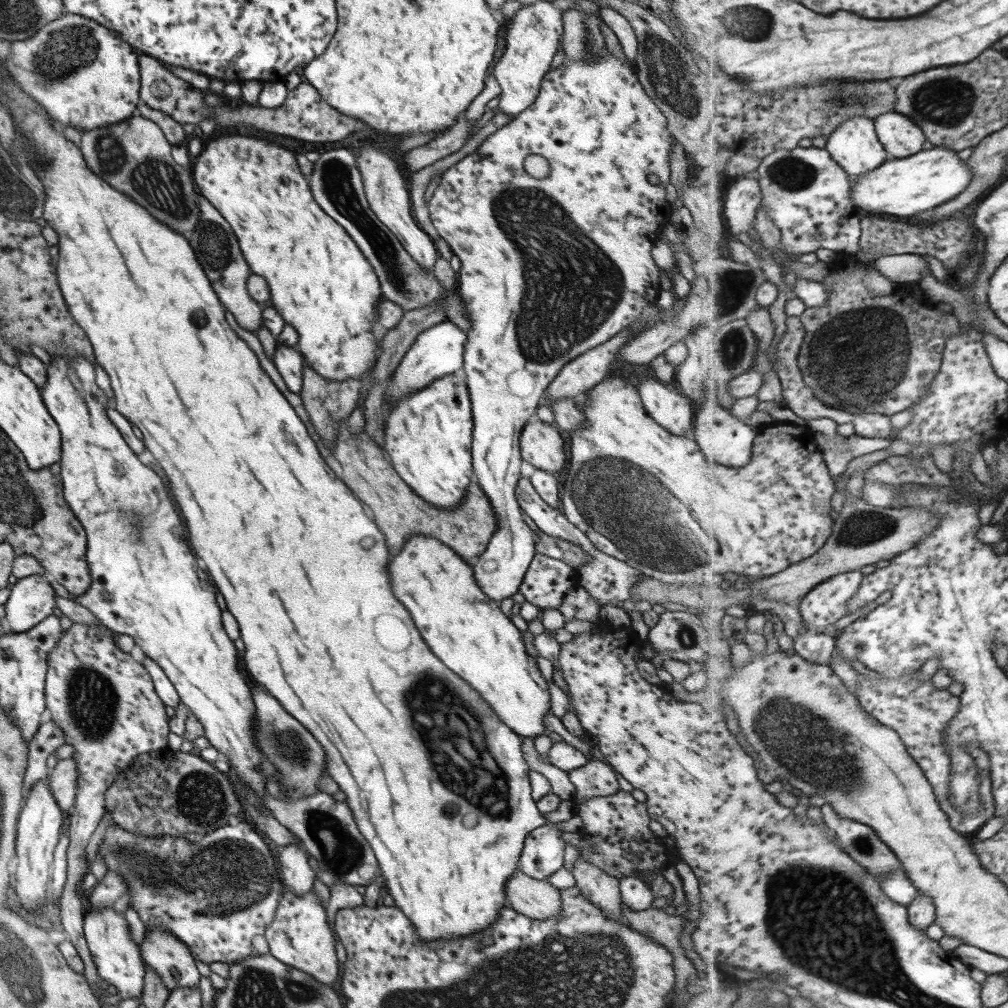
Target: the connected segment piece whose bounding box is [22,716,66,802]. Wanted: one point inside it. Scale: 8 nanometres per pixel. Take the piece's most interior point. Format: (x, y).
(47, 738)

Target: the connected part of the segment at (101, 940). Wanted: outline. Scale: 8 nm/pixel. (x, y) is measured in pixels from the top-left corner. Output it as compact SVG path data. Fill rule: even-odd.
M107 907L99 909L98 913L84 913L82 932L95 963L98 978L108 982L110 990L116 992L121 999L139 997L143 988L146 964L140 955L140 945L129 937L124 914L116 913Z

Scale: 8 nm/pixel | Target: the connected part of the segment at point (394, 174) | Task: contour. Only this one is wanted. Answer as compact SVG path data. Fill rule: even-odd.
M364 143L356 158L356 167L361 176L364 196L371 213L397 238L399 244L418 265L431 271L435 259L439 255L433 241L419 228L413 217L408 191L405 190L405 180L399 172L398 163L387 152L383 152L369 143Z

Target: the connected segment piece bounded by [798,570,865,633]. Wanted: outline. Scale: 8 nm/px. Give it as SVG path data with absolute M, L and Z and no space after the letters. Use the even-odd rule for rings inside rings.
M859 570L836 574L818 584L798 606L807 628L816 632L832 632L832 624L847 616L850 602L861 589L865 574Z

